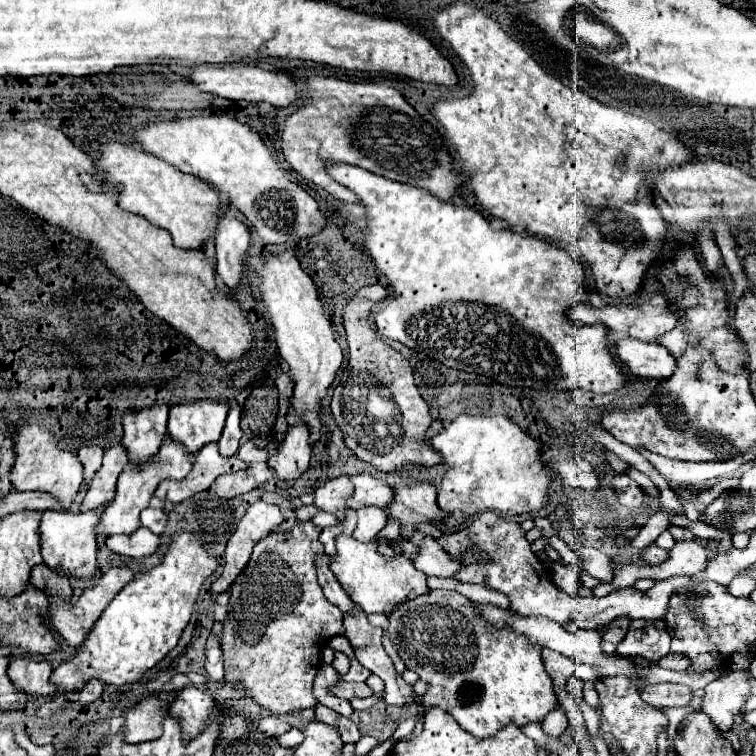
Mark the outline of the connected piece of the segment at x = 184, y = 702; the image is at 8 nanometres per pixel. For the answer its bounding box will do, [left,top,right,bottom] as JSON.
[169,687,217,739]

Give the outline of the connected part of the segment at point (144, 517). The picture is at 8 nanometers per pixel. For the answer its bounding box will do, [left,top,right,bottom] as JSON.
[141,507,167,535]

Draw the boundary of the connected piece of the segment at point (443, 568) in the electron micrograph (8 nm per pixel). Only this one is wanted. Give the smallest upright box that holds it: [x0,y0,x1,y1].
[413,535,461,577]

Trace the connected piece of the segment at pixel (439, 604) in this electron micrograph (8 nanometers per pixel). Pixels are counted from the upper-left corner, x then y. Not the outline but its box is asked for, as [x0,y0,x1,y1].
[389,591,557,737]

